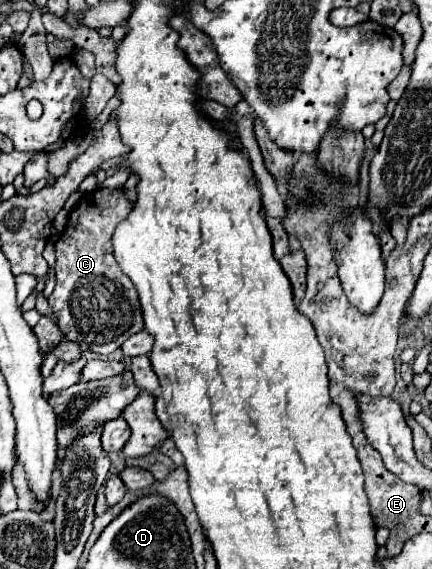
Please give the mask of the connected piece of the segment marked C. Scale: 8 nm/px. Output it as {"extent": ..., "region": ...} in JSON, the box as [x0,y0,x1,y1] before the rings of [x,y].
{"extent":[48,190,144,356],"region":[[[94,190],[70,212],[68,226],[56,242],[56,288],[48,298],[50,308],[68,340],[100,356],[118,350],[126,338],[144,328],[136,288],[120,270],[110,242],[114,228],[130,210],[132,202],[124,198],[122,190]]]}

